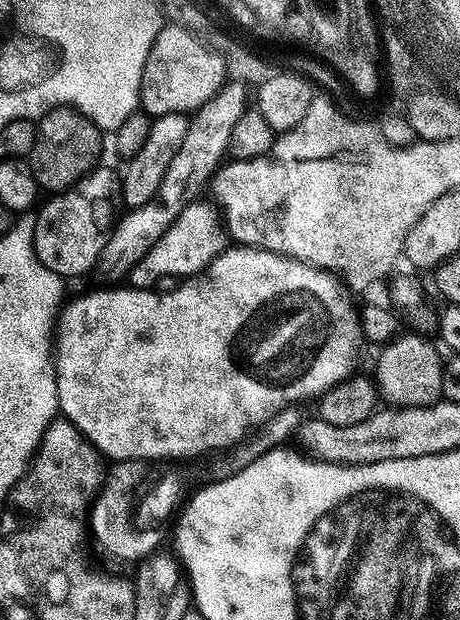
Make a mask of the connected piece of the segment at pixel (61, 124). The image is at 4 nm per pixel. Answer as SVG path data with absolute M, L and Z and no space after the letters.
M53 108L42 115L37 125L36 142L28 163L39 189L46 191L47 188L50 194L64 192L99 163L98 151L102 148L104 136L84 114L74 108Z

